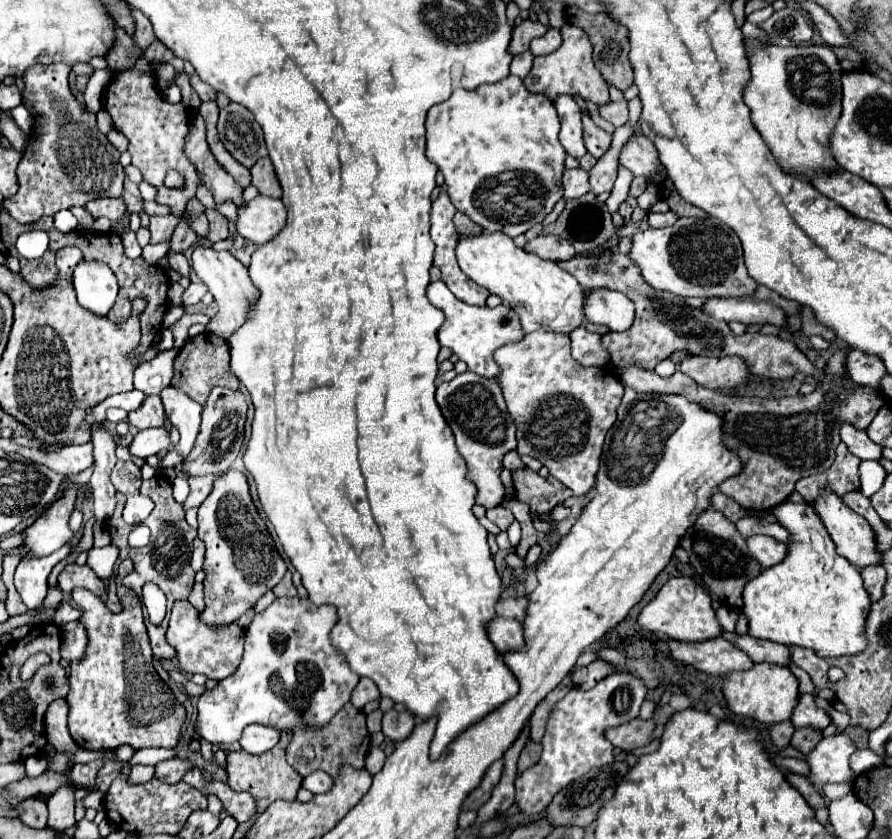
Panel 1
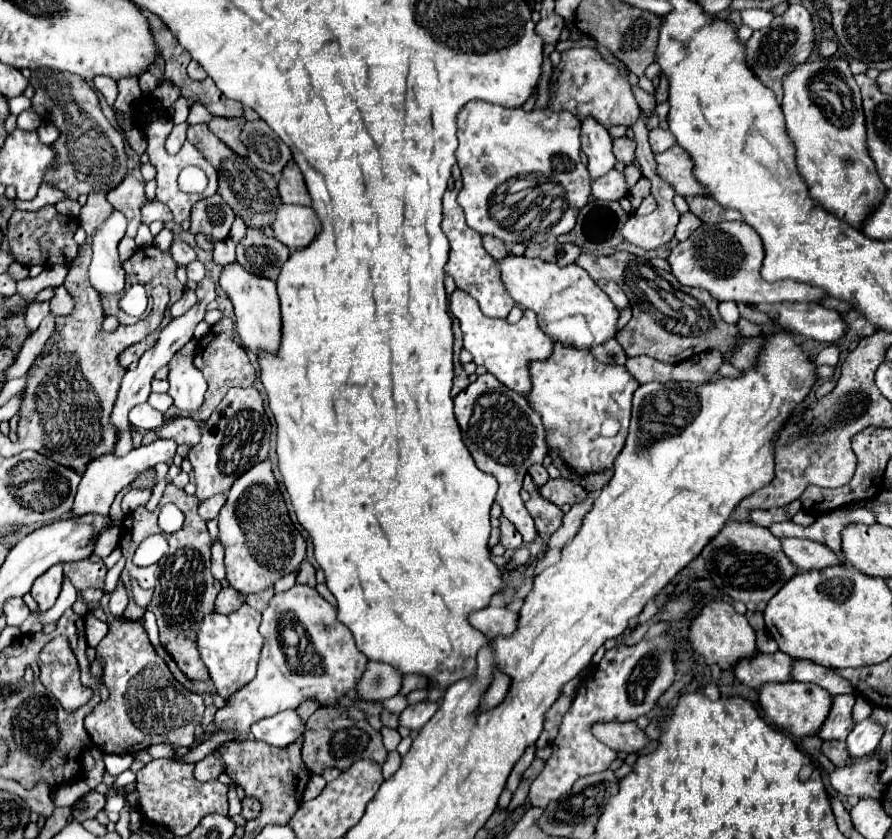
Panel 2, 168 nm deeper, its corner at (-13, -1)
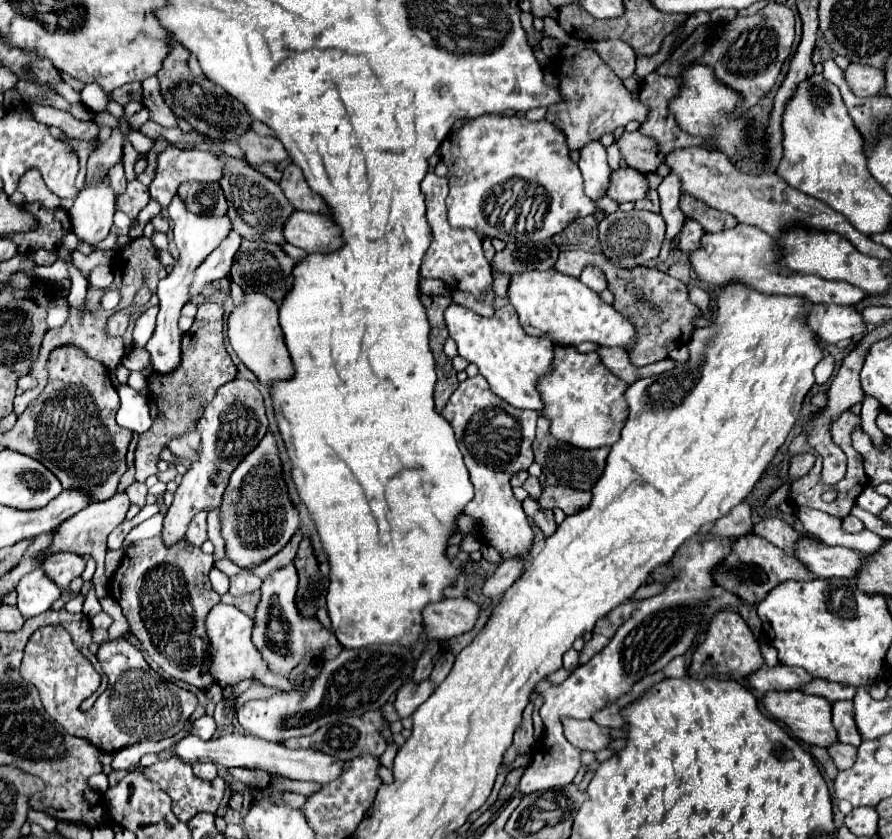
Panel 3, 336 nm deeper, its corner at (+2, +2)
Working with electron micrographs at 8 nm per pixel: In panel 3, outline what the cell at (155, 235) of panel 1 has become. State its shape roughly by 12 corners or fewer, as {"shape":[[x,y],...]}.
{"shape":[[138,179],[128,181],[116,197],[116,207],[130,219],[150,201],[148,187]]}

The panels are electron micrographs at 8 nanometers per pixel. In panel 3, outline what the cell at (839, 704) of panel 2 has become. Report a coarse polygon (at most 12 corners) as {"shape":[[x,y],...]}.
{"shape":[[852,701],[832,703],[832,725],[840,743],[860,745]]}

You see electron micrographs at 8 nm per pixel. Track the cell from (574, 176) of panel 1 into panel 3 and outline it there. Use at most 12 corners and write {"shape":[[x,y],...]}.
{"shape":[[612,171],[606,195],[618,203],[644,199],[644,175]]}

